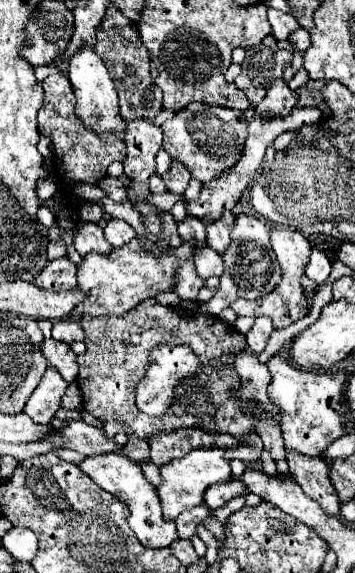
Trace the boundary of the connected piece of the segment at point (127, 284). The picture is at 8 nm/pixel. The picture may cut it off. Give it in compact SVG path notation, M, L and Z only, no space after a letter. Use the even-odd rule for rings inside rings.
M135 238L131 244L125 244L123 248L111 250L107 256L97 256L91 252L77 268L77 290L85 292L85 300L75 306L75 310L69 314L69 318L77 316L121 316L135 308L139 302L147 298L155 298L159 292L171 292L173 284L177 280L177 268L179 262L193 260L195 246L185 242L179 248L171 248L163 256L151 256L141 254L141 240Z

